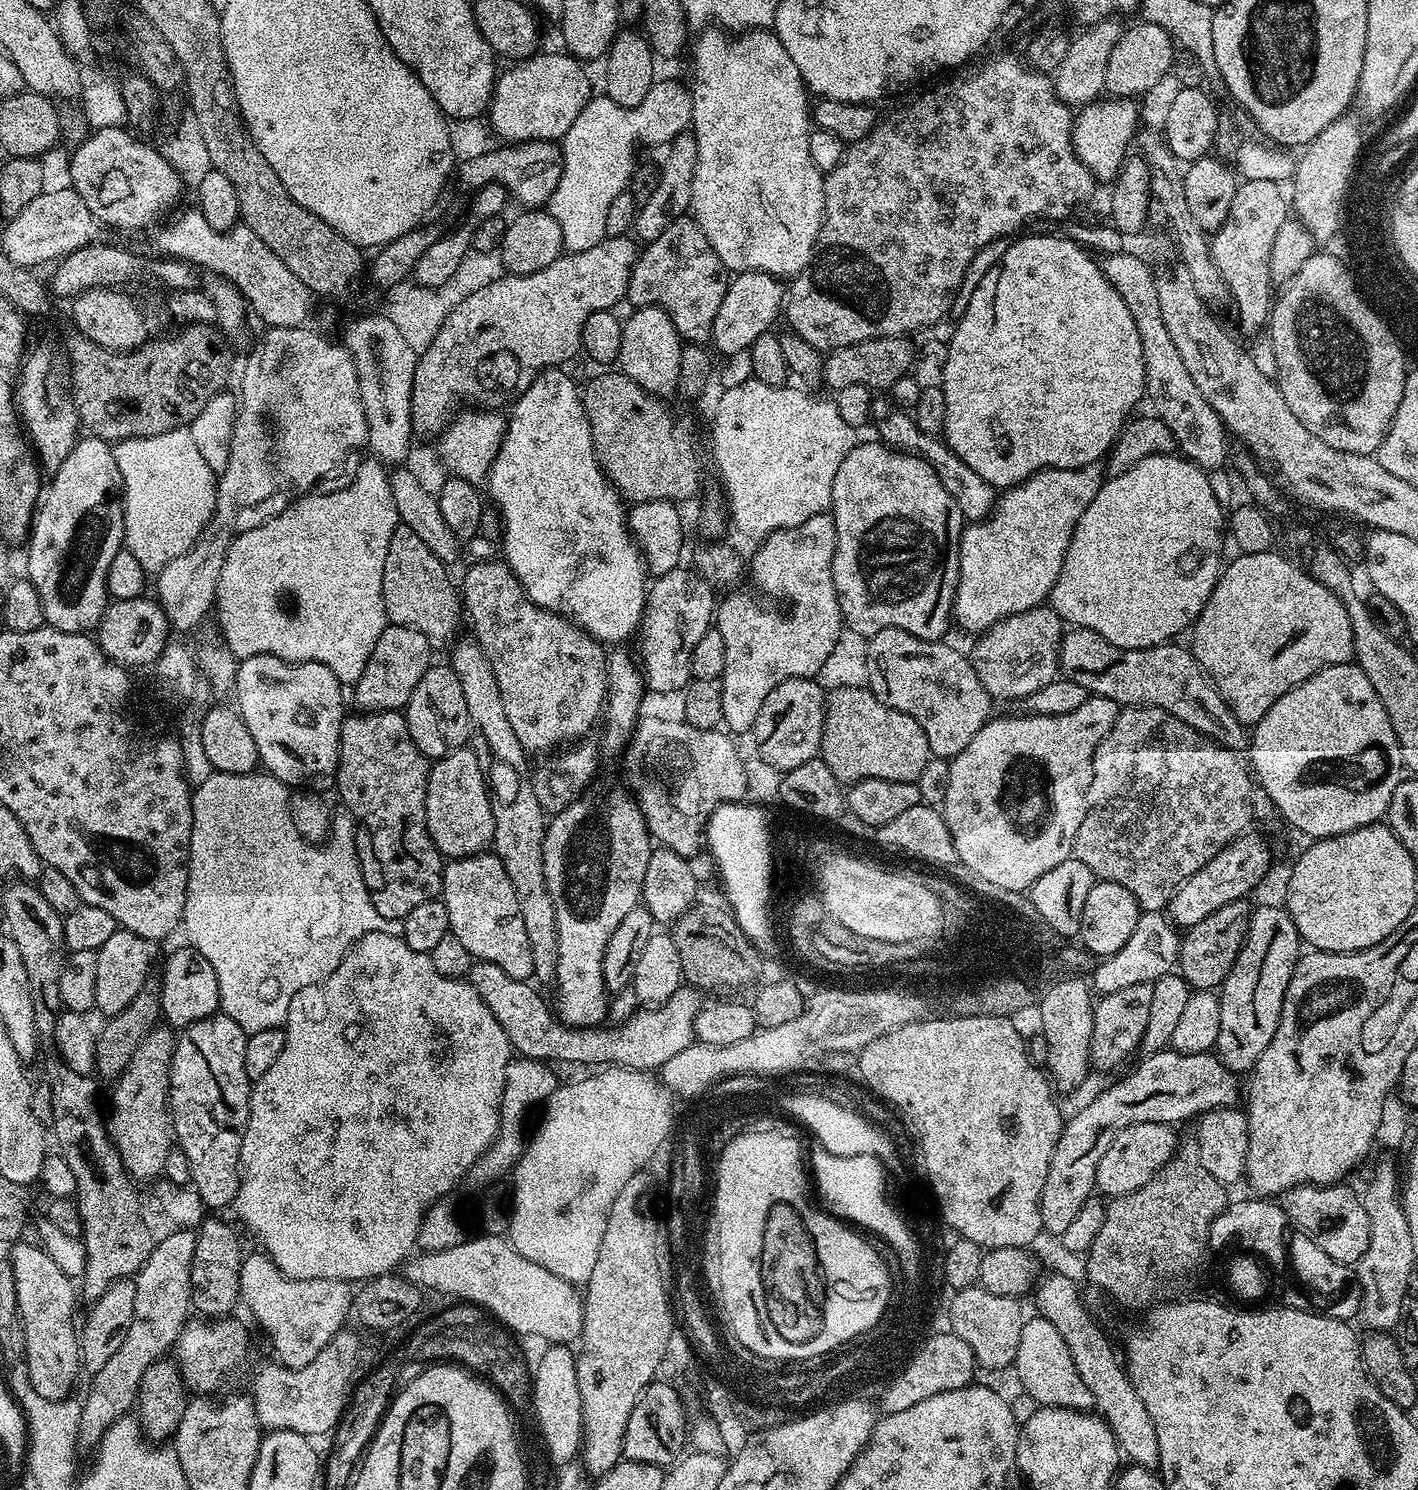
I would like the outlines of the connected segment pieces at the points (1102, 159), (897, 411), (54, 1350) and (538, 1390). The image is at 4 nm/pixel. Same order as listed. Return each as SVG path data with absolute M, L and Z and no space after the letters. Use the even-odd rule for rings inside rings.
M1097 98L1075 113L1072 126L1072 145L1076 157L1091 170L1097 181L1115 181L1126 157L1128 143L1132 144L1138 132L1140 116L1136 113L1137 101L1132 98Z
M876 398L872 401L870 420L873 425L876 423L876 432L880 435L877 437L888 447L909 452L911 456L920 456L932 467L934 474L938 474L938 482L942 482L942 486L946 486L946 490L958 502L958 510L962 510L965 521L984 520L991 514L998 499L997 489L990 482L986 482L986 478L974 474L974 470L970 470L970 466L966 466L966 462L962 462L962 458L958 458L943 439L922 434L915 419L905 409L896 407L891 399Z
M13 1243L10 1248L14 1290L18 1290L18 1323L24 1333L22 1359L28 1365L30 1386L42 1398L67 1400L73 1395L76 1375L82 1372L78 1316L76 1320L78 1288L42 1247L24 1243Z
M552 1344L545 1347L540 1361L535 1361L533 1384L533 1406L537 1422L543 1429L544 1447L553 1465L571 1464L581 1455L584 1438L582 1398L578 1390L576 1373L577 1353L571 1347ZM572 1350L572 1352L571 1352Z

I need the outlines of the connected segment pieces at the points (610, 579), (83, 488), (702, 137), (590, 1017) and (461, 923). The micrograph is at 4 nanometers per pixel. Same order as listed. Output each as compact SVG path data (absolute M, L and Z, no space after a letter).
M557 366L540 372L538 378L534 378L534 382L511 405L512 417L510 415L507 417L502 446L492 463L491 471L488 472L486 487L489 493L487 492L487 495L490 500L490 495L492 495L492 500L496 503L497 510L500 511L500 520L504 523L503 563L507 564L509 570L518 578L525 594L540 608L559 612L561 616L568 617L572 623L578 625L582 631L590 633L601 644L620 646L623 645L620 644L623 640L630 639L632 635L635 637L641 631L644 623L644 604L648 601L650 573L645 565L643 552L640 551L640 547L636 545L636 539L628 530L628 512L625 501L605 476L600 460L596 456L594 438L590 430L590 422L586 418L581 389L578 384L576 388L575 382L564 371L563 367Z
M85 435L83 438L77 439L76 445L70 450L70 454L66 454L66 458L51 473L52 485L49 488L47 485L46 491L39 501L32 521L32 530L26 541L26 549L28 548L28 572L26 572L26 579L34 582L34 586L38 590L38 598L42 598L42 610L44 611L45 621L51 627L63 632L91 633L99 625L100 619L104 616L104 610L110 603L108 587L106 586L106 570L110 570L110 562L114 562L114 554L122 551L124 543L124 505L121 497L117 495L121 491L121 476L112 451L113 445L109 441L100 440L96 436Z
M708 26L697 36L700 37L697 40L695 37L690 48L692 72L696 75L696 85L691 85L690 88L692 93L690 131L696 137L698 146L698 162L694 166L691 215L698 222L702 234L706 234L706 242L710 242L710 246L714 246L714 254L718 254L718 258L729 273L765 272L771 276L794 278L807 264L812 262L812 257L816 254L816 240L820 237L820 228L824 225L824 176L818 170L818 166L814 166L814 162L810 162L810 138L808 137L810 93L804 87L804 79L798 66L794 66L790 54L786 54L786 46L782 46L775 31L753 28L739 34L729 35L725 29L719 26Z
M627 791L624 792L596 796L593 800L577 798L555 813L544 830L546 890L550 890L558 926L554 1011L560 1023L569 1028L595 1028L605 1023L610 993L602 978L604 947L610 934L618 930L618 922L622 922L622 918L626 918L626 914L630 914L642 900L646 862L650 862L654 841L648 833L648 823L644 821L640 805Z
M485 850L476 856L463 856L460 860L449 859L444 865L444 891L442 899L446 914L450 914L449 932L470 950L473 961L494 962L494 966L506 970L510 978L528 980L534 970L534 954L530 954L530 938L526 938L526 926L522 923L522 910L518 910L518 894L506 874L506 866L496 857L495 851Z

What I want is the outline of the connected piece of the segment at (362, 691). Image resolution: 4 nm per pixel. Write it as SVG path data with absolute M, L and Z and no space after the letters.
M389 624L382 630L374 654L370 654L370 662L366 662L366 670L362 678L358 678L354 685L356 691L357 709L364 712L394 712L407 705L410 694L414 694L414 686L426 674L426 670L433 663L433 641L426 638L426 634L418 634L418 630L410 630L410 626Z

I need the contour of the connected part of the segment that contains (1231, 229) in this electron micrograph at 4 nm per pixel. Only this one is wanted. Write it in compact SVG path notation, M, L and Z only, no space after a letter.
M1244 180L1236 189L1226 222L1222 222L1220 229L1211 233L1213 262L1225 280L1230 304L1236 307L1236 320L1244 332L1256 332L1259 328L1261 331L1267 325L1274 303L1270 250L1282 222L1288 219L1290 200L1279 183Z

